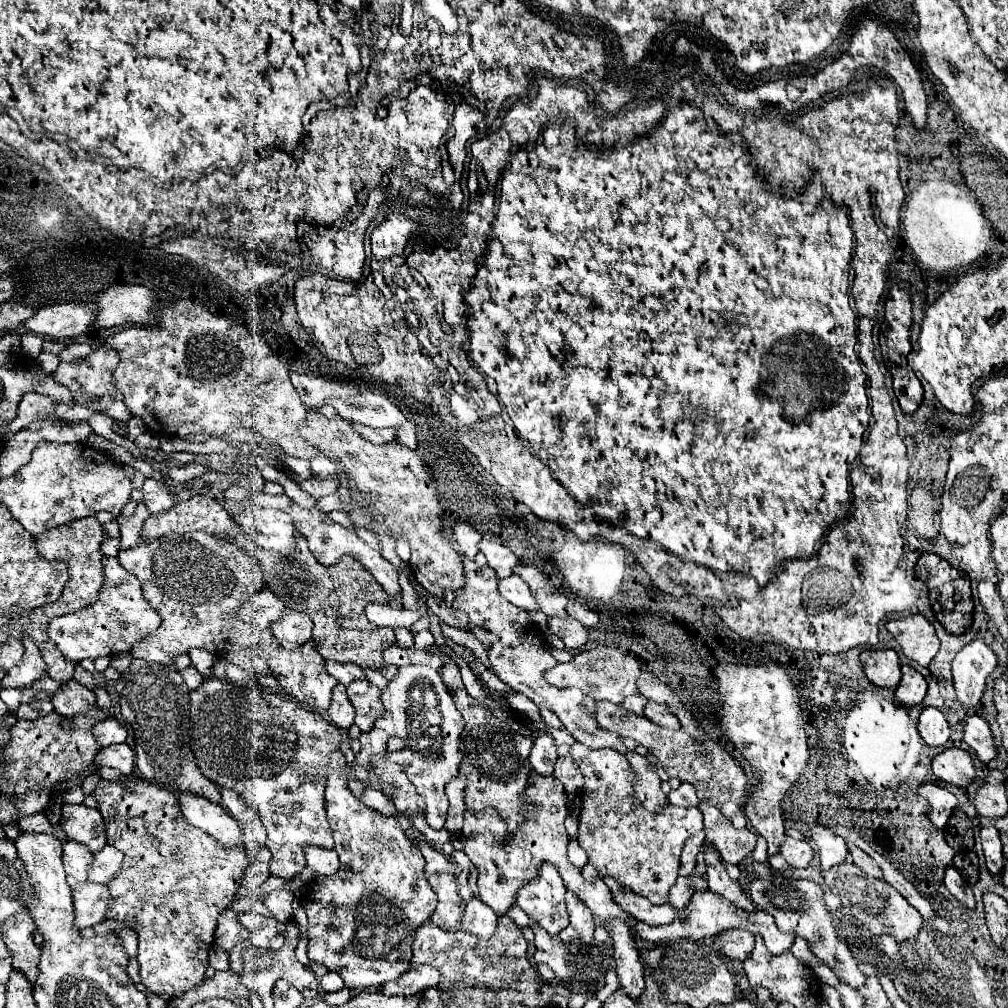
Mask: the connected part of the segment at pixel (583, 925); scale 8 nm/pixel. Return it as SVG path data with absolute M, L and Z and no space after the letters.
M567 893L565 899L567 899L567 909L569 909L571 925L563 933L559 933L561 941L591 943L593 941L593 931L595 931L593 915L589 913L589 909L573 893Z

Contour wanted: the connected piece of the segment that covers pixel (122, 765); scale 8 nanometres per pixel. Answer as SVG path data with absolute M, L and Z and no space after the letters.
M125 743L105 747L95 757L95 765L113 767L113 769L121 771L121 775L131 775L135 771L135 751Z

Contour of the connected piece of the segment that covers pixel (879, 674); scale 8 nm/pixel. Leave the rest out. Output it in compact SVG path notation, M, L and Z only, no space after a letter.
M893 649L883 651L863 651L861 663L867 679L875 687L895 689L901 681L901 663L899 655Z

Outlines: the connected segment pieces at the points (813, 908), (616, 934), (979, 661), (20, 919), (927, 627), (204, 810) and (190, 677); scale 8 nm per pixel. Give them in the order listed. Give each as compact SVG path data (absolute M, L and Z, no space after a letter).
M783 877L755 879L751 883L751 899L755 901L755 905L761 911L767 911L775 917L775 923L777 923L779 931L795 933L795 935L801 935L803 939L807 939L811 953L819 961L827 963L841 983L845 983L853 989L861 989L865 985L867 977L859 971L857 961L855 961L849 945L837 935L831 913L829 913L829 907L823 901L823 889L817 883L805 881L805 879L787 881Z
M611 921L607 929L615 941L615 963L617 963L619 987L631 999L639 999L645 989L645 981L643 981L643 963L639 961L639 951L633 941L635 939L633 931L621 921Z
M983 641L967 643L951 661L953 687L963 707L975 707L987 687L987 677L997 665L995 653Z
M15 913L15 917L9 917L3 921L3 943L13 953L13 967L27 975L31 983L35 983L39 975L39 947L33 943L33 931L35 923L27 913Z
M923 615L891 619L887 623L887 631L899 643L905 657L919 665L929 665L929 661L939 651L939 639L935 635L935 629Z
M179 793L181 813L189 825L203 829L221 841L223 847L233 847L243 841L241 829L233 817L225 813L225 809L217 803L211 803L199 795Z
M191 665L191 667L187 667L185 671L181 671L181 675L183 675L183 679L185 679L185 685L189 687L189 691L195 691L201 683L203 683L203 675Z

